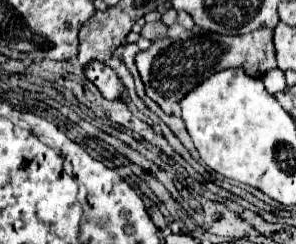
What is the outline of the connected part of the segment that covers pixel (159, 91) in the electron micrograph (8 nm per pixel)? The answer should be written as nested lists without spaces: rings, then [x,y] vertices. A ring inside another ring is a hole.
[[[259,28],[243,36],[217,36],[217,34],[211,36],[211,32],[193,34],[187,40],[173,40],[165,36],[161,40],[155,40],[147,50],[139,52],[135,62],[141,74],[141,80],[145,84],[147,96],[155,100],[163,108],[163,112],[169,114],[177,108],[179,100],[189,90],[193,90],[213,72],[219,72],[225,68],[243,68],[249,76],[261,78],[267,70],[277,68],[275,54],[277,52],[273,48],[273,30]]]

